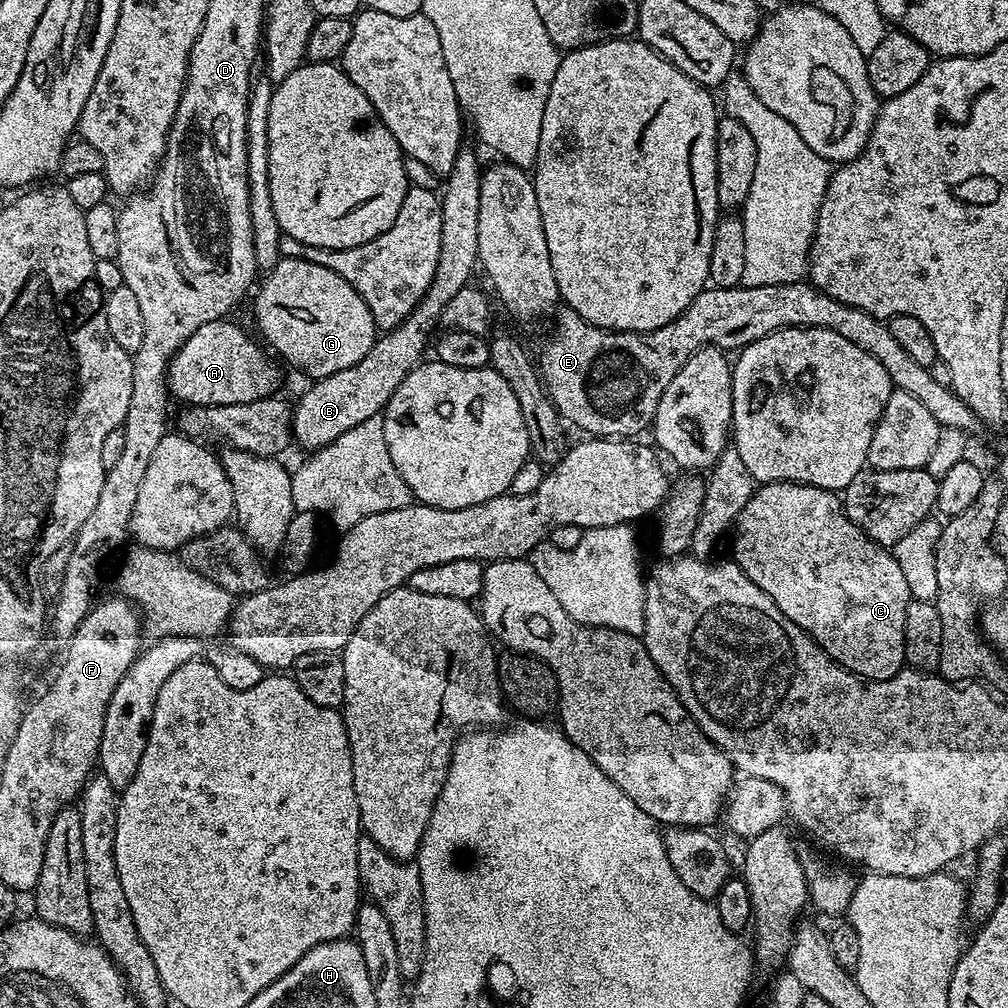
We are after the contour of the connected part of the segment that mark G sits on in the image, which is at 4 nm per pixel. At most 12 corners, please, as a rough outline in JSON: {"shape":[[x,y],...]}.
{"shape":[[286,256],[255,289],[263,343],[318,381],[376,345],[346,278]]}

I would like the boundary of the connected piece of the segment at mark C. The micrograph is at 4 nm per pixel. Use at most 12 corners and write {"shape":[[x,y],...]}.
{"shape":[[762,484],[734,562],[865,681],[905,667],[906,577],[835,492]]}

